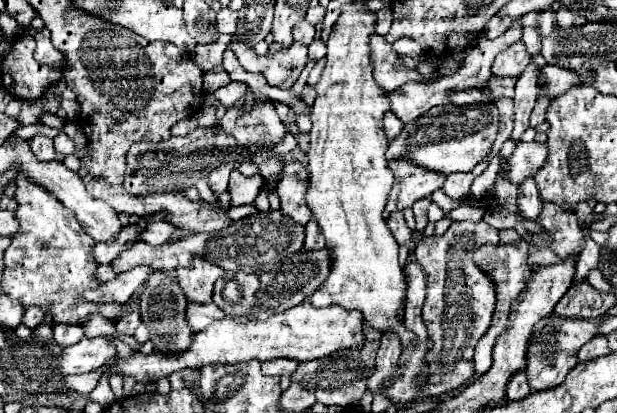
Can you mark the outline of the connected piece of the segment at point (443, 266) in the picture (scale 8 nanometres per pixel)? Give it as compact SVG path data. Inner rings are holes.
M453 221L453 225L435 237L423 237L413 255L415 261L427 275L427 297L423 303L423 323L427 327L429 339L433 347L425 355L427 363L427 381L419 391L419 397L435 397L449 393L461 385L465 385L475 369L473 369L473 351L477 341L489 329L493 307L495 307L495 291L489 277L473 263L473 251L485 243L499 243L497 229L487 225L485 221Z

